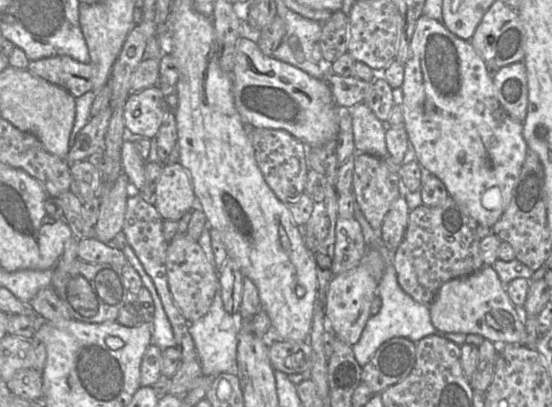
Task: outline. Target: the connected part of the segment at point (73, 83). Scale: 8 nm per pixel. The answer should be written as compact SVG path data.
M55 55L29 61L27 69L65 89L74 98L92 90L94 68L91 63L81 63L67 55Z

